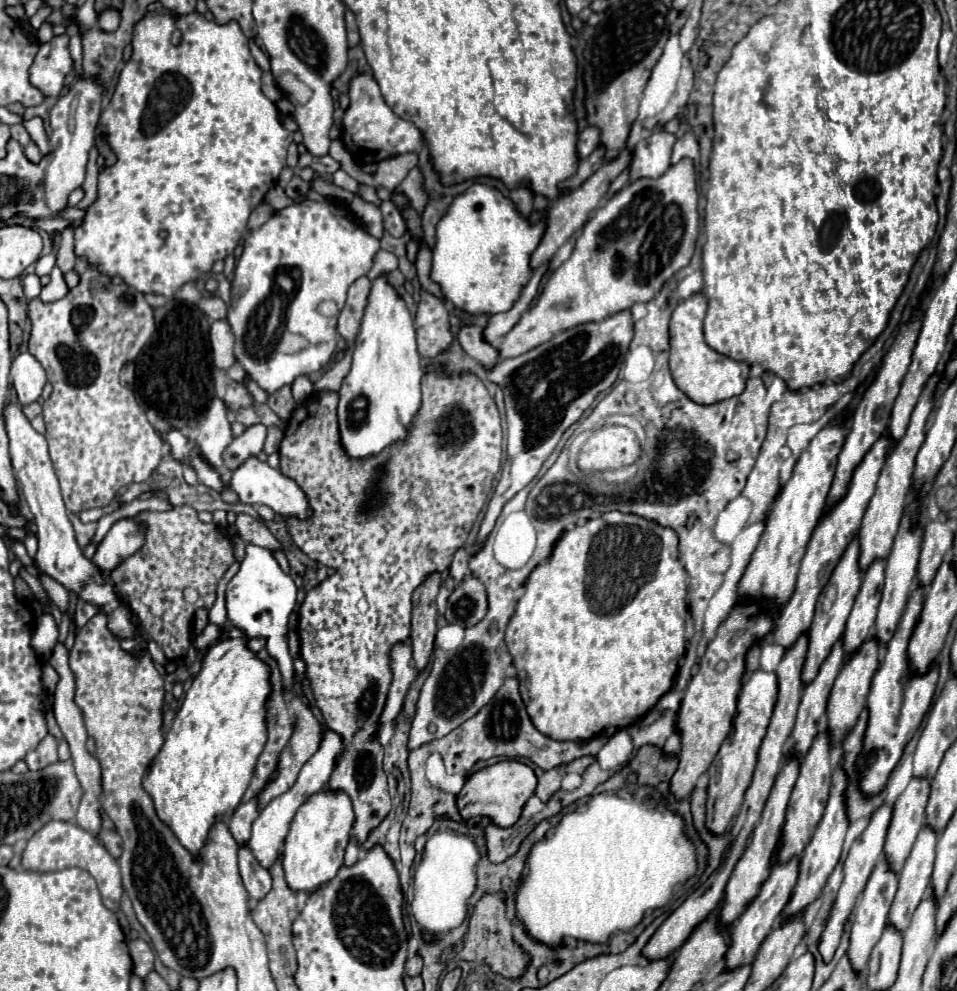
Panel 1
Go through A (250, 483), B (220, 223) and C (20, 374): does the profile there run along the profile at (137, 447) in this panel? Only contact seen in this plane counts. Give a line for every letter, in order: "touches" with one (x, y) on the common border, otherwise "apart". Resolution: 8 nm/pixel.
A: apart
B: touches (94, 265)
C: touches (40, 363)

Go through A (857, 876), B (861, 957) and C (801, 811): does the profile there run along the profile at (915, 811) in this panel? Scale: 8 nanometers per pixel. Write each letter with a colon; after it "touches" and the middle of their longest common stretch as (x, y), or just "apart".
A: touches (887, 831)
B: touches (890, 865)
C: apart

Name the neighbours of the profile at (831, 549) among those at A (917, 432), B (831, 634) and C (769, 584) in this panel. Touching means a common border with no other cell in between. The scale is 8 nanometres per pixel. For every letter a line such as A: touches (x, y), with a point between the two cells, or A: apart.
A: touches (874, 492)
B: touches (827, 583)
C: touches (801, 561)

